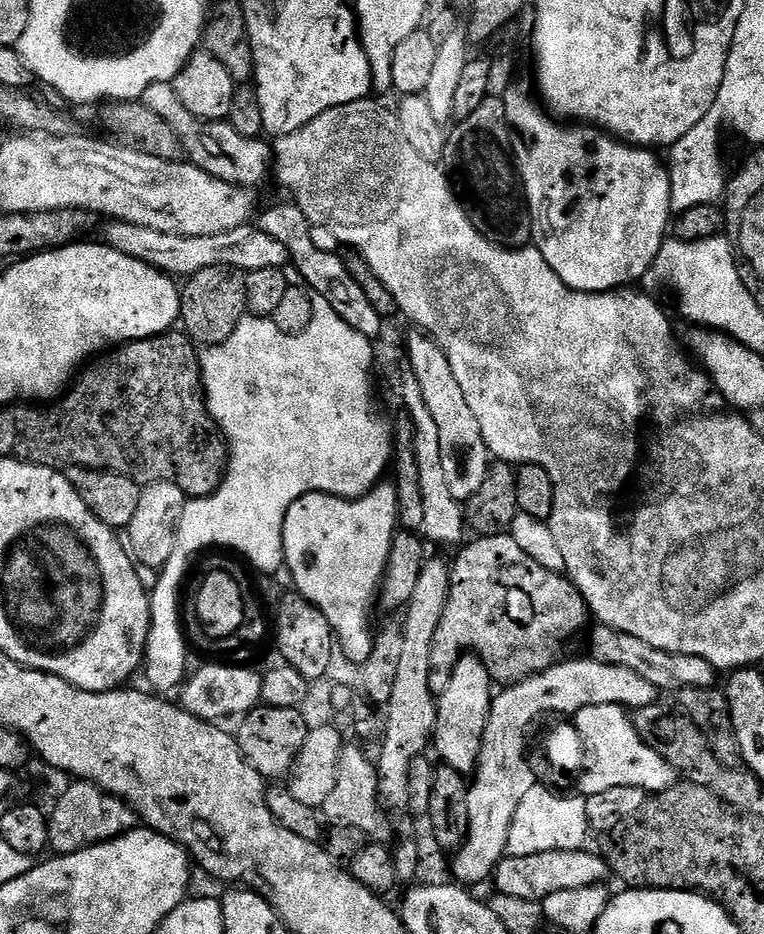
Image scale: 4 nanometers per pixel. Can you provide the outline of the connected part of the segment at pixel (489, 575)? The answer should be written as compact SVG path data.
M511 534L481 536L473 541L473 544L465 543L455 553L456 561L453 559L450 564L452 587L448 591L448 602L430 650L430 690L435 696L445 692L454 666L469 650L480 657L493 681L500 686L516 684L545 672L565 659L564 643L574 639L583 630L584 623L590 620L588 603L567 575L546 570L546 566L538 566L534 558L529 558L519 548Z

